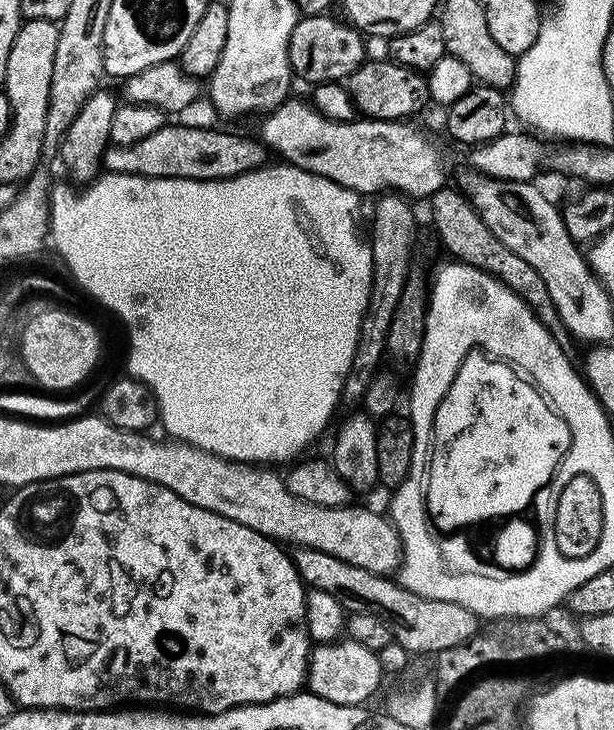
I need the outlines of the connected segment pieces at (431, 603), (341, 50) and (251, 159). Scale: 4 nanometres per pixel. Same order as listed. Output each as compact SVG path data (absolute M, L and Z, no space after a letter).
M297 547L291 557L292 565L309 589L317 588L338 598L345 613L361 612L382 618L382 622L390 626L393 641L410 654L417 652L420 656L435 657L442 650L467 644L478 631L478 617L466 610L466 606L414 594L414 590L406 590L391 575L379 576L370 570L362 570L362 566L350 566L350 562L334 558L334 554L322 554L322 550L313 548Z
M325 14L323 16L301 15L297 19L294 26L294 34L290 38L290 46L288 47L288 60L292 63L293 73L299 79L301 76L302 79L309 80L309 85L335 84L347 81L348 76L354 74L354 70L358 70L358 66L362 66L365 62L365 37L362 35L360 29L353 28L351 24L345 22L343 19L340 20L335 20L332 14Z
M165 122L161 128L154 130L154 134L149 134L146 138L142 138L142 142L134 142L130 146L122 146L121 144L112 144L104 152L102 168L105 173L113 172L114 174L130 174L131 176L145 176L146 178L178 178L179 180L232 180L236 176L244 176L248 172L255 172L256 169L265 167L269 163L270 149L263 140L252 136L239 136L236 132L223 132L220 128L195 128L192 124L172 124Z

